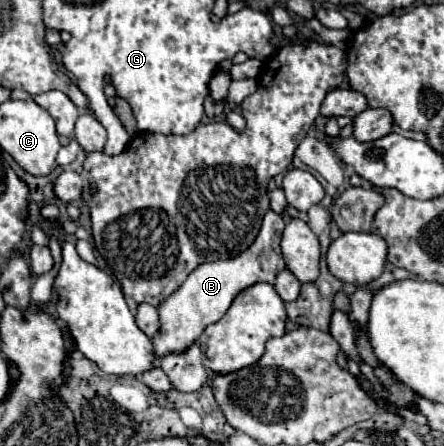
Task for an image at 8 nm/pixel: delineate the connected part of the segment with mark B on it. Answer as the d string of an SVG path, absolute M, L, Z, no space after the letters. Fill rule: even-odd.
M268 211L264 215L258 237L246 251L242 251L240 255L230 257L226 261L218 259L218 261L202 263L188 275L188 279L182 283L182 287L178 291L174 291L174 295L170 295L158 307L160 331L152 339L156 357L168 355L170 351L186 351L186 347L190 347L190 343L194 343L210 323L216 323L218 319L224 317L232 299L240 291L244 291L246 287L260 283L260 281L264 281L264 283L276 281L276 275L286 269L286 263L284 263L284 257L280 251L284 225L286 223L284 223L282 215Z

